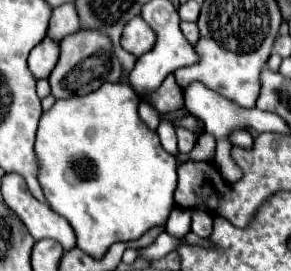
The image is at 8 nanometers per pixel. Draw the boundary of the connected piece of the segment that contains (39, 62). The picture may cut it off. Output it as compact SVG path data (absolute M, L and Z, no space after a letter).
M44 37L44 41L40 45L36 45L28 57L28 65L34 73L36 79L44 79L52 73L52 69L56 67L60 57L60 45L58 41Z

